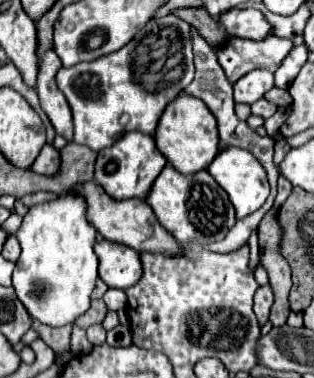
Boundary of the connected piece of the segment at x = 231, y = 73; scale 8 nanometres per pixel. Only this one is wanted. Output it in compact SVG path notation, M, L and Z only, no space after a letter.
M266 36L266 40L242 40L230 38L224 48L218 48L218 62L224 68L230 82L238 82L240 76L262 68L274 72L282 60L290 54L292 42L280 36Z

